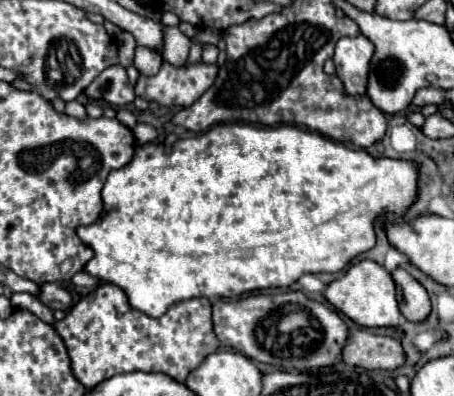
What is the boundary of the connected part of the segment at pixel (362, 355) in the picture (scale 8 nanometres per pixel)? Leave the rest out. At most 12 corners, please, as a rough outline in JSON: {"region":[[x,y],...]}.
{"region":[[351,331],[343,361],[395,371],[405,349],[393,337]]}

